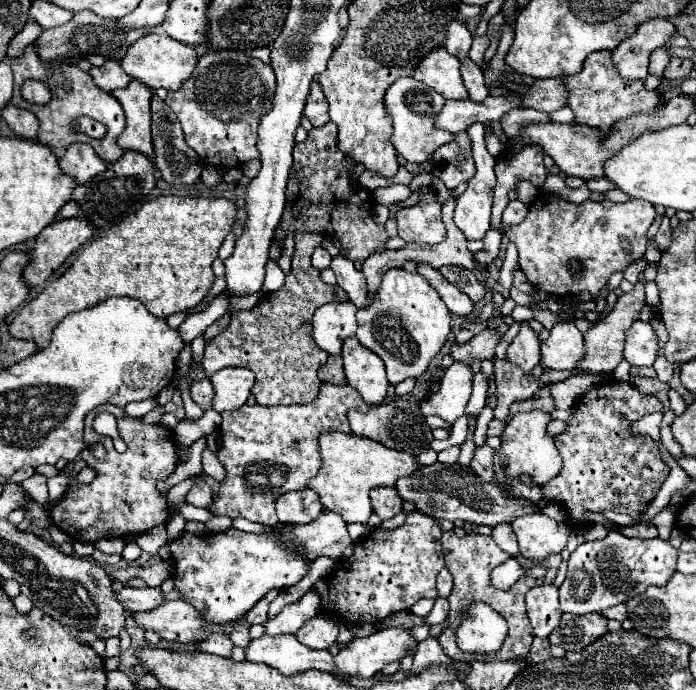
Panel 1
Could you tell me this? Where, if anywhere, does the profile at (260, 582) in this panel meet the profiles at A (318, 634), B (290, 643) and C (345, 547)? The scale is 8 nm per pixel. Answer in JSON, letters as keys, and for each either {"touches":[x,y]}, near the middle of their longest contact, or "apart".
{"A":"apart","B":"apart","C":{"touches":[296,543]}}

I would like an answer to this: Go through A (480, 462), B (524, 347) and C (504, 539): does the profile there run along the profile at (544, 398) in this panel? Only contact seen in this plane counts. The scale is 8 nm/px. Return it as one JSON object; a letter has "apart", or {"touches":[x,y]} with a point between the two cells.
{"A":"apart","B":"apart","C":"apart"}

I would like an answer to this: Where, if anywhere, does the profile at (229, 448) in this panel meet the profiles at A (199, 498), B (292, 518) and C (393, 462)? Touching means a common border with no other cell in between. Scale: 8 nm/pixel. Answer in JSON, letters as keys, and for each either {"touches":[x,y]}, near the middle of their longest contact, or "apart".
{"A":{"touches":[211,501]},"B":{"touches":[279,497]},"C":{"touches":[320,452]}}

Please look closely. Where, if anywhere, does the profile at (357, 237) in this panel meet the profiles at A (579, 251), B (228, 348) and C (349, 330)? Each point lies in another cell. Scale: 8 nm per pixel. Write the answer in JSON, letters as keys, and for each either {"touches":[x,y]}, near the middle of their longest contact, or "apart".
{"A":"apart","B":{"touches":[312,231]},"C":"apart"}

